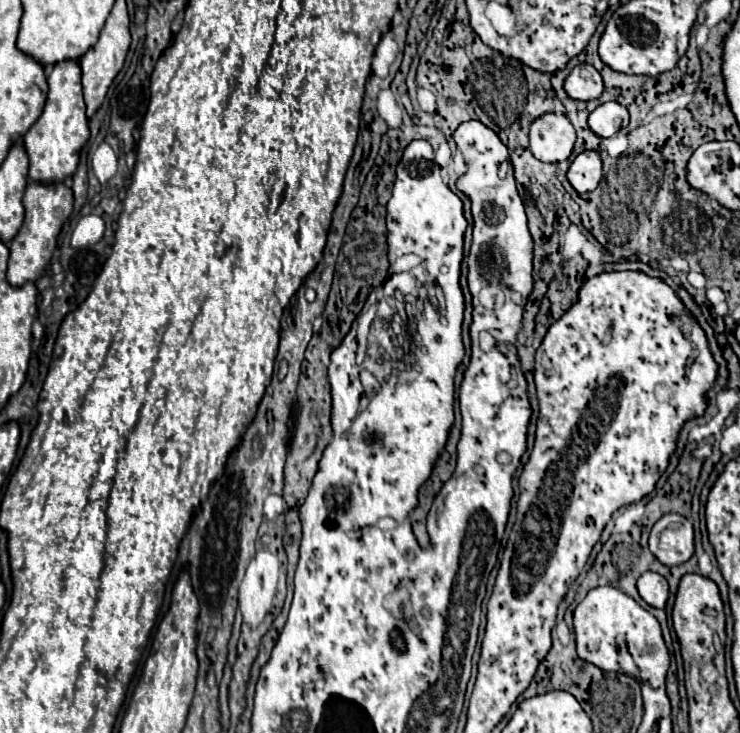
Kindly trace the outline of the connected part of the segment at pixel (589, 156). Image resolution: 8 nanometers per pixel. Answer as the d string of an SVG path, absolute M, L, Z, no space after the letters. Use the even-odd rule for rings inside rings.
M596 151L580 153L568 169L568 181L578 193L594 191L602 181L602 159L600 159L600 155Z

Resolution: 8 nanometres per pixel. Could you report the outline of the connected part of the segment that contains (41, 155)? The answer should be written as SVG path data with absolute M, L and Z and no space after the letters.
M66 59L56 63L48 71L48 99L46 107L40 115L40 119L30 127L30 131L24 135L24 147L30 159L30 173L28 177L32 181L40 183L56 183L64 181L68 175L72 175L78 167L80 149L90 137L88 117L86 117L86 103L84 103L84 91L82 91L82 69L78 59Z

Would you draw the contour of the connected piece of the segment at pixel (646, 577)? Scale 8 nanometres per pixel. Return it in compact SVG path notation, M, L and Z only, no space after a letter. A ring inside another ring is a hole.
M646 571L638 579L638 593L648 605L656 609L664 609L666 599L668 599L668 581L660 573Z

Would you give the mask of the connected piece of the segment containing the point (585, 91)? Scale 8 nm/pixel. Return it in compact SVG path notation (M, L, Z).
M582 63L570 71L568 79L564 81L564 91L576 101L598 99L604 91L602 77L592 65Z

